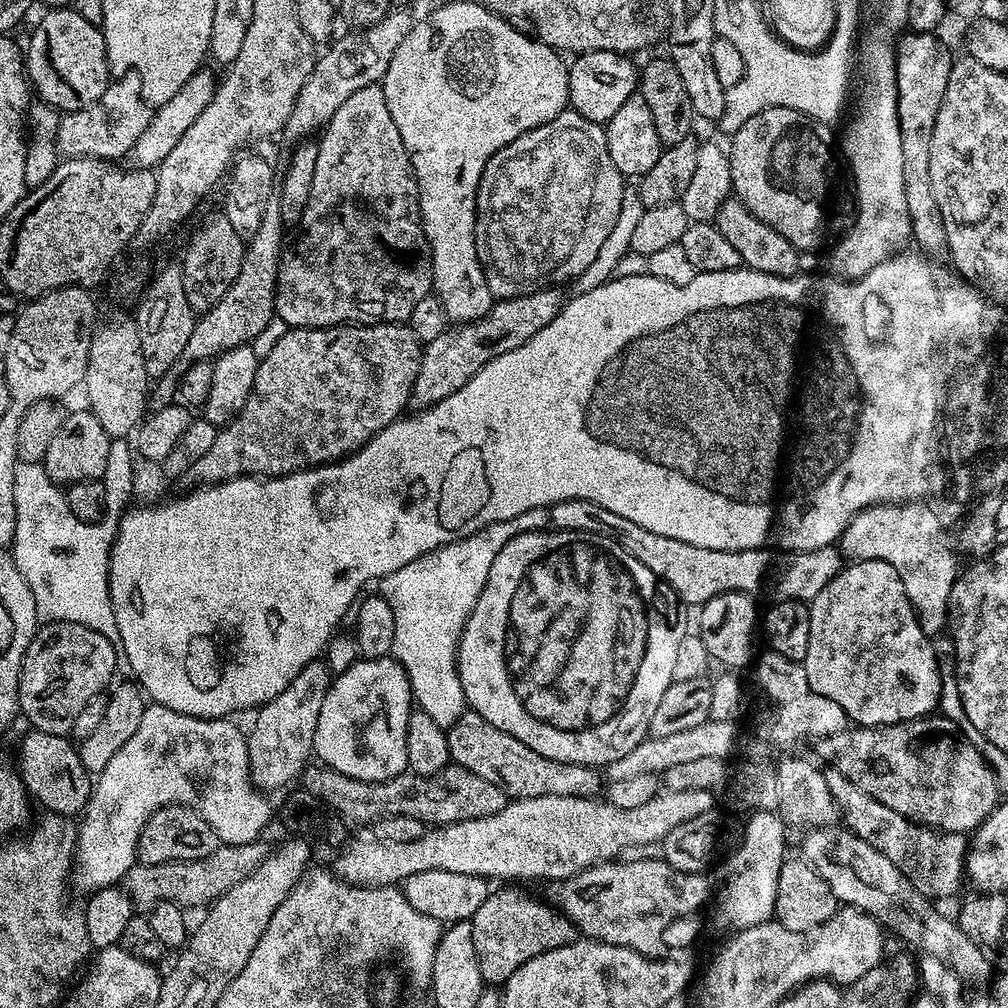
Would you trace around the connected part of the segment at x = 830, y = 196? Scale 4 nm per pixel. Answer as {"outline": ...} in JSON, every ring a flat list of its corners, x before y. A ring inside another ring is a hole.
{"outline":[[767,108,754,114,754,118,746,121,737,132,731,133,732,148,727,149,733,193,754,218,760,218,766,226,778,230,786,242,804,254,815,253,820,250,816,248,822,247,828,239,839,237,854,216,853,193,847,183,840,184,842,149,832,132,829,125,819,124,798,110]]}

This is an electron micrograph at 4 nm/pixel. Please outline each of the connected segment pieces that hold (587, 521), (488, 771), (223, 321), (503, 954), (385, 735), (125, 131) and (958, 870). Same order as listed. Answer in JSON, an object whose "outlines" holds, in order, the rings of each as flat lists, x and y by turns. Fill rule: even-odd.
{"outlines":[[[585,500,553,504,548,508,548,518,551,527,561,532,585,532,618,542,618,546,625,548,631,556,638,558,638,562,642,562,642,566,655,574,657,580,666,581,685,605,702,606,723,592,745,592,750,597,767,602,811,602,838,575,842,567,842,552,836,546,809,552,773,550,768,546,737,552,710,550,702,546,690,546,690,542,678,542,678,538,666,538,666,534,654,534,654,530,646,530,646,526,630,522,630,518,610,514,610,510]],[[464,711,454,722,452,728,447,729,448,745,452,755,451,763,460,764,466,770,479,774,486,778,486,782,494,782,505,792,509,798,525,800,526,798,538,798,539,796,587,796,596,798,602,792,602,772,599,767,590,764,575,764,574,762,558,762,538,754,538,750,530,750,526,742,518,742,514,734,506,734,506,730,498,730,498,726,490,726,486,718,482,718,477,712]],[[274,194,269,202,266,202,260,227,252,237,249,237,245,245,238,278,234,280,230,290,222,296,219,302,197,319,190,339,186,342,186,349,176,360,171,371,159,377,151,387,146,401,147,409,151,413,164,410,166,406,174,402,179,393,180,377,190,365,197,364,200,360,215,359,221,352,250,344,271,320,275,319,277,274,282,259,280,248,284,231,288,228,282,213,282,200,278,194]],[[500,886,497,890,489,891,486,902,478,906,472,915,472,929,474,930,474,954,478,958,478,970,482,974,485,985,502,986,514,974,514,970,521,968,530,958,538,958,538,954,546,954,546,950,554,950,558,946,566,946,577,939,578,933,570,918,557,910,551,903,543,904,524,892,519,892,516,886]],[[391,655,379,656,377,660,361,659,354,666,347,668,345,672,339,673,328,687,326,698,322,701,322,711,318,713,318,726,314,730,312,750,315,759,319,761,321,765,333,768,342,774,346,774,350,778,358,778,359,780,389,780,398,774,407,772,409,771,409,766,406,756,406,730,408,729,408,723,410,722,413,711,414,699,412,696,412,683,408,681,408,671,400,665,399,659,393,658]],[[117,79,109,83,98,102,61,117,56,148,64,158,94,156,97,160,119,161,119,156,127,157,134,142,142,138,142,132,152,121,153,113,150,105,140,96,139,87,131,79]],[[828,766,823,773,847,831,874,846,874,850,886,854,886,858,890,858,890,862,894,862,894,866,906,874,908,881,933,901,941,902,959,890,960,879,963,881,966,876,966,840,961,833,941,832,916,824,890,810,890,806,882,806,878,798,870,798,866,790,860,790,838,770]]]}

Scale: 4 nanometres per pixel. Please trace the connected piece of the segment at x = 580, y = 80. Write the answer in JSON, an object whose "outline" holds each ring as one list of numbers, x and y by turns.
{"outline":[[596,50,594,52,581,52,575,57,576,61,568,64,568,102,571,111,590,122,604,126,610,118,626,103,626,98,637,95,638,68,632,65,633,57,622,52,610,50]]}

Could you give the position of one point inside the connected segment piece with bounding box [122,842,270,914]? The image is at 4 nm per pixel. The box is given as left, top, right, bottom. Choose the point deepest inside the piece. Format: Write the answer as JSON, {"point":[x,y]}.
{"point":[188,883]}

